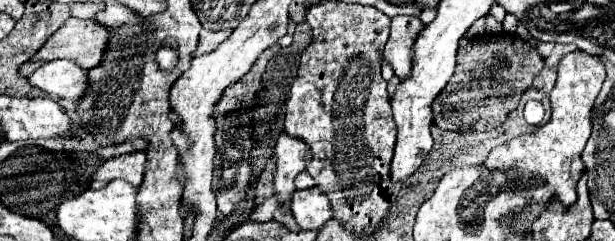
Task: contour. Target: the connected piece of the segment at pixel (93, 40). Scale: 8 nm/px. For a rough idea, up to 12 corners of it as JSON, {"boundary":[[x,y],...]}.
{"boundary":[[91,19],[65,25],[21,67],[27,77],[55,59],[85,69],[103,61],[109,31]]}

